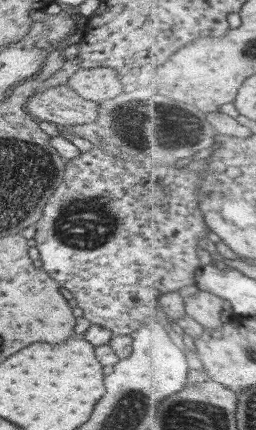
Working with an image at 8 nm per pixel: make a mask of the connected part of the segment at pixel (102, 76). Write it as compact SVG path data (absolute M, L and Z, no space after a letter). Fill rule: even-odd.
M112 67L80 68L66 82L83 99L94 102L111 99L122 92L122 82Z

